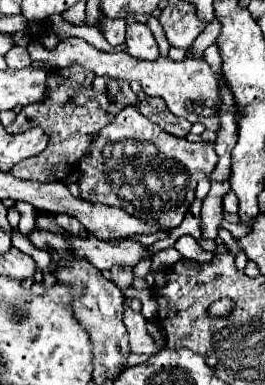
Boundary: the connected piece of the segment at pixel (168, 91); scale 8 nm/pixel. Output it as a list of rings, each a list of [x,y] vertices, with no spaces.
[[[67,37],[61,39],[57,49],[47,51],[39,41],[29,43],[29,55],[35,61],[47,63],[51,69],[63,69],[63,67],[73,67],[81,65],[95,75],[109,75],[111,79],[137,79],[145,91],[145,95],[151,97],[161,97],[167,107],[173,111],[177,117],[185,117],[191,123],[201,123],[211,131],[219,131],[219,79],[221,75],[215,75],[211,71],[209,63],[205,59],[183,59],[183,61],[173,61],[169,57],[159,57],[155,61],[143,61],[131,57],[127,51],[117,51],[117,53],[105,53],[95,49],[83,39],[77,37]]]

